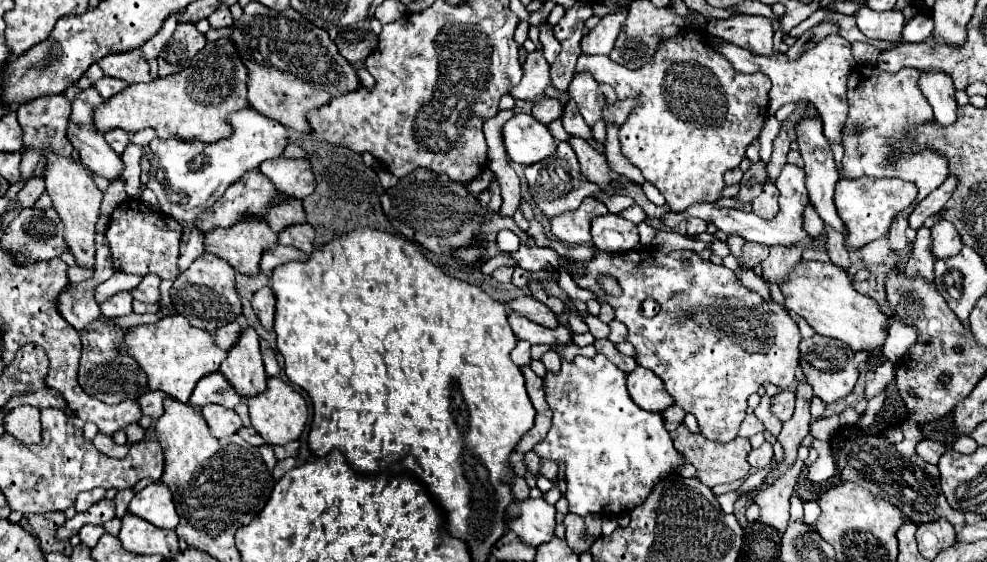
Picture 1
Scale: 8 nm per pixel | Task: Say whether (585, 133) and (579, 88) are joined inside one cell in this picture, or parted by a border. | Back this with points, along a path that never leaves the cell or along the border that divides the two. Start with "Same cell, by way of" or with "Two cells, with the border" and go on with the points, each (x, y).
Two cells, with the border (568, 98), (572, 98), (575, 101), (575, 104), (578, 106), (578, 109), (580, 110), (580, 113), (582, 114), (584, 121), (586, 121), (590, 128)

